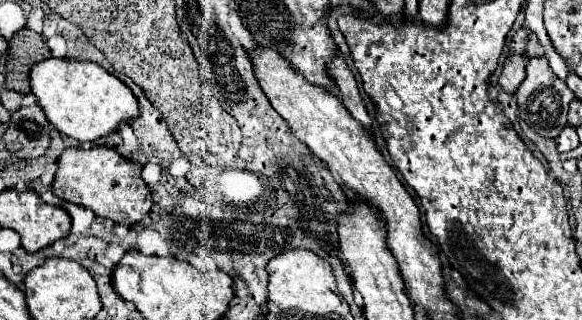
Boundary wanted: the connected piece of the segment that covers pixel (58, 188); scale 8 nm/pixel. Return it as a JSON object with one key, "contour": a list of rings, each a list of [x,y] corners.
{"contour":[[[106,145],[92,149],[64,149],[58,159],[58,171],[54,175],[52,191],[64,201],[92,209],[98,217],[132,227],[138,225],[142,217],[150,213],[152,207],[150,189],[142,181],[140,171],[140,163],[122,157],[118,151]]]}

